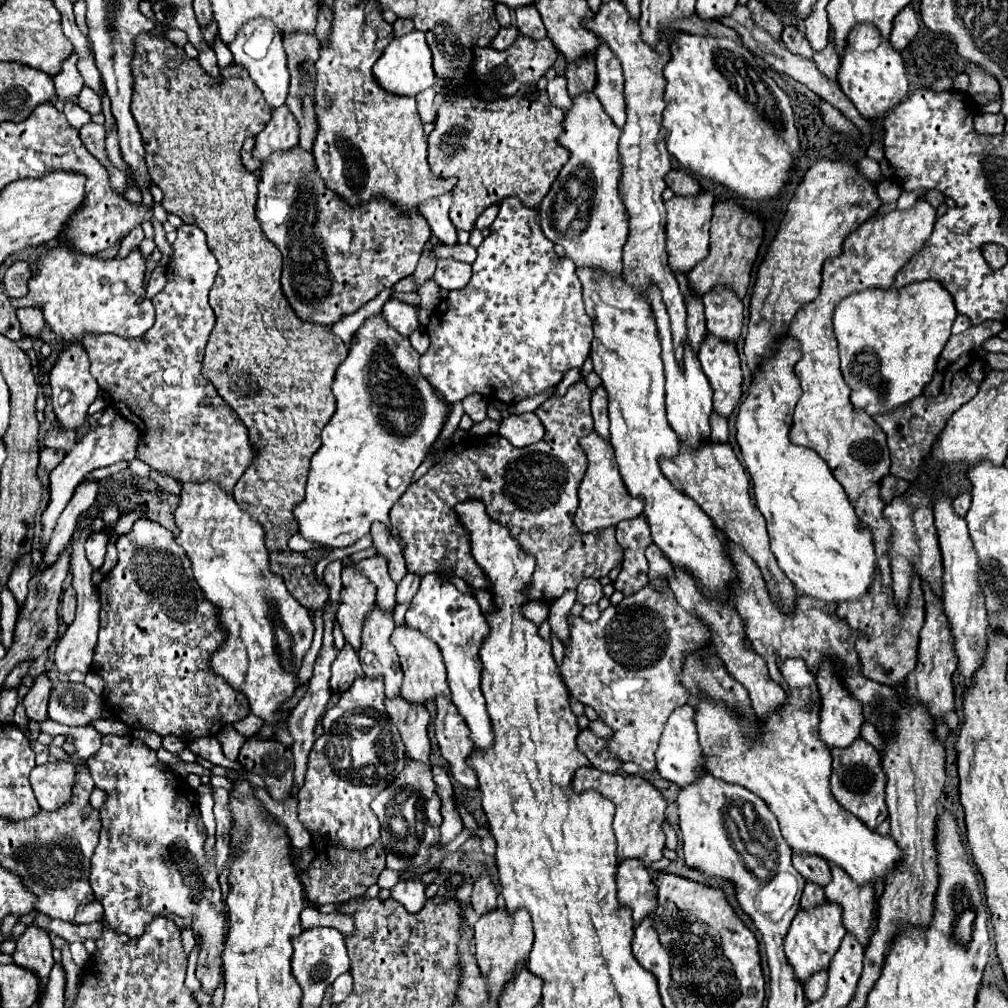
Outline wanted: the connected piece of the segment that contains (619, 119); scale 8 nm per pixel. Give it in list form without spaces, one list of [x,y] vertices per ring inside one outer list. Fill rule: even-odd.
[[[600,39],[600,45],[594,53],[596,59],[596,87],[594,93],[600,99],[606,113],[612,117],[616,127],[624,127],[624,77],[622,67],[610,47]]]

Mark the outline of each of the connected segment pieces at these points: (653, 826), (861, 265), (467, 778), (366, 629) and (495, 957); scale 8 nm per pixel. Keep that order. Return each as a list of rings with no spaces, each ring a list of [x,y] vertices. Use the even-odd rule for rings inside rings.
[[[580,767],[574,775],[572,787],[576,793],[582,793],[584,789],[596,789],[612,803],[616,805],[614,815],[614,833],[616,833],[616,845],[618,845],[618,859],[632,859],[638,857],[644,861],[644,865],[650,865],[652,861],[662,859],[664,849],[664,831],[662,823],[666,819],[666,799],[660,795],[660,791],[646,779],[638,775],[624,775],[624,773],[602,773],[594,767]]]
[[[916,201],[910,209],[894,209],[890,213],[882,213],[876,215],[872,219],[868,219],[866,223],[862,223],[856,233],[852,233],[846,243],[844,243],[844,253],[838,257],[832,257],[828,261],[824,261],[822,267],[822,285],[820,285],[820,295],[816,299],[812,299],[810,303],[806,303],[796,317],[790,323],[788,333],[792,337],[798,339],[800,347],[802,347],[802,359],[796,363],[794,371],[800,379],[802,385],[802,397],[796,405],[794,411],[794,425],[790,429],[790,441],[794,445],[804,445],[812,451],[816,451],[832,469],[832,475],[838,479],[838,483],[844,487],[856,515],[858,515],[858,525],[860,529],[872,527],[874,519],[882,517],[882,509],[884,509],[884,501],[880,499],[880,481],[882,477],[888,475],[890,469],[890,457],[888,457],[888,447],[886,447],[886,439],[884,433],[880,431],[880,427],[876,427],[876,423],[870,419],[870,415],[866,415],[862,409],[856,411],[854,405],[850,403],[850,387],[844,381],[842,373],[840,373],[840,361],[838,361],[838,341],[832,333],[832,313],[834,307],[840,299],[862,291],[862,289],[870,289],[870,287],[880,287],[880,289],[890,289],[892,281],[896,277],[896,273],[900,271],[900,267],[904,267],[904,263],[920,249],[924,247],[924,241],[930,237],[932,227],[936,221],[936,209],[928,203],[928,201]]]
[[[438,695],[436,705],[438,705],[438,709],[436,709],[438,713],[434,719],[434,729],[436,729],[440,753],[448,761],[452,777],[462,787],[474,789],[474,787],[478,787],[476,771],[466,763],[468,755],[474,749],[474,743],[470,739],[470,729],[450,697]]]
[[[378,605],[372,607],[372,611],[366,615],[364,623],[362,623],[362,647],[360,647],[360,663],[362,669],[366,673],[366,677],[380,677],[384,679],[386,685],[386,697],[398,695],[400,691],[400,683],[402,683],[402,669],[400,669],[400,661],[396,655],[394,645],[390,643],[390,633],[394,627],[394,619],[392,619],[392,611],[382,611]]]
[[[498,907],[494,911],[480,915],[480,919],[474,923],[476,961],[478,961],[480,973],[490,985],[492,997],[498,997],[502,993],[502,987],[506,985],[506,979],[512,979],[512,975],[524,965],[526,957],[530,955],[532,943],[534,943],[532,919],[524,907],[516,909],[514,913],[508,913],[506,909]]]

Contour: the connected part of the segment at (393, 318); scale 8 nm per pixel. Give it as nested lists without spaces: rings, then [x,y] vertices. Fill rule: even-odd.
[[[390,299],[384,305],[382,313],[384,313],[388,325],[394,327],[404,337],[408,337],[412,331],[418,329],[418,315],[416,315],[414,305],[408,305],[408,303],[398,301],[398,299]]]

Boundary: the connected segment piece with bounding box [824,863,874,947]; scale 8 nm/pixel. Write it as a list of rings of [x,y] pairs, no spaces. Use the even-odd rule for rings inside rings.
[[[830,863],[832,881],[826,885],[826,899],[842,907],[842,923],[856,939],[866,947],[872,937],[872,919],[874,919],[874,887],[858,885],[852,877]]]

